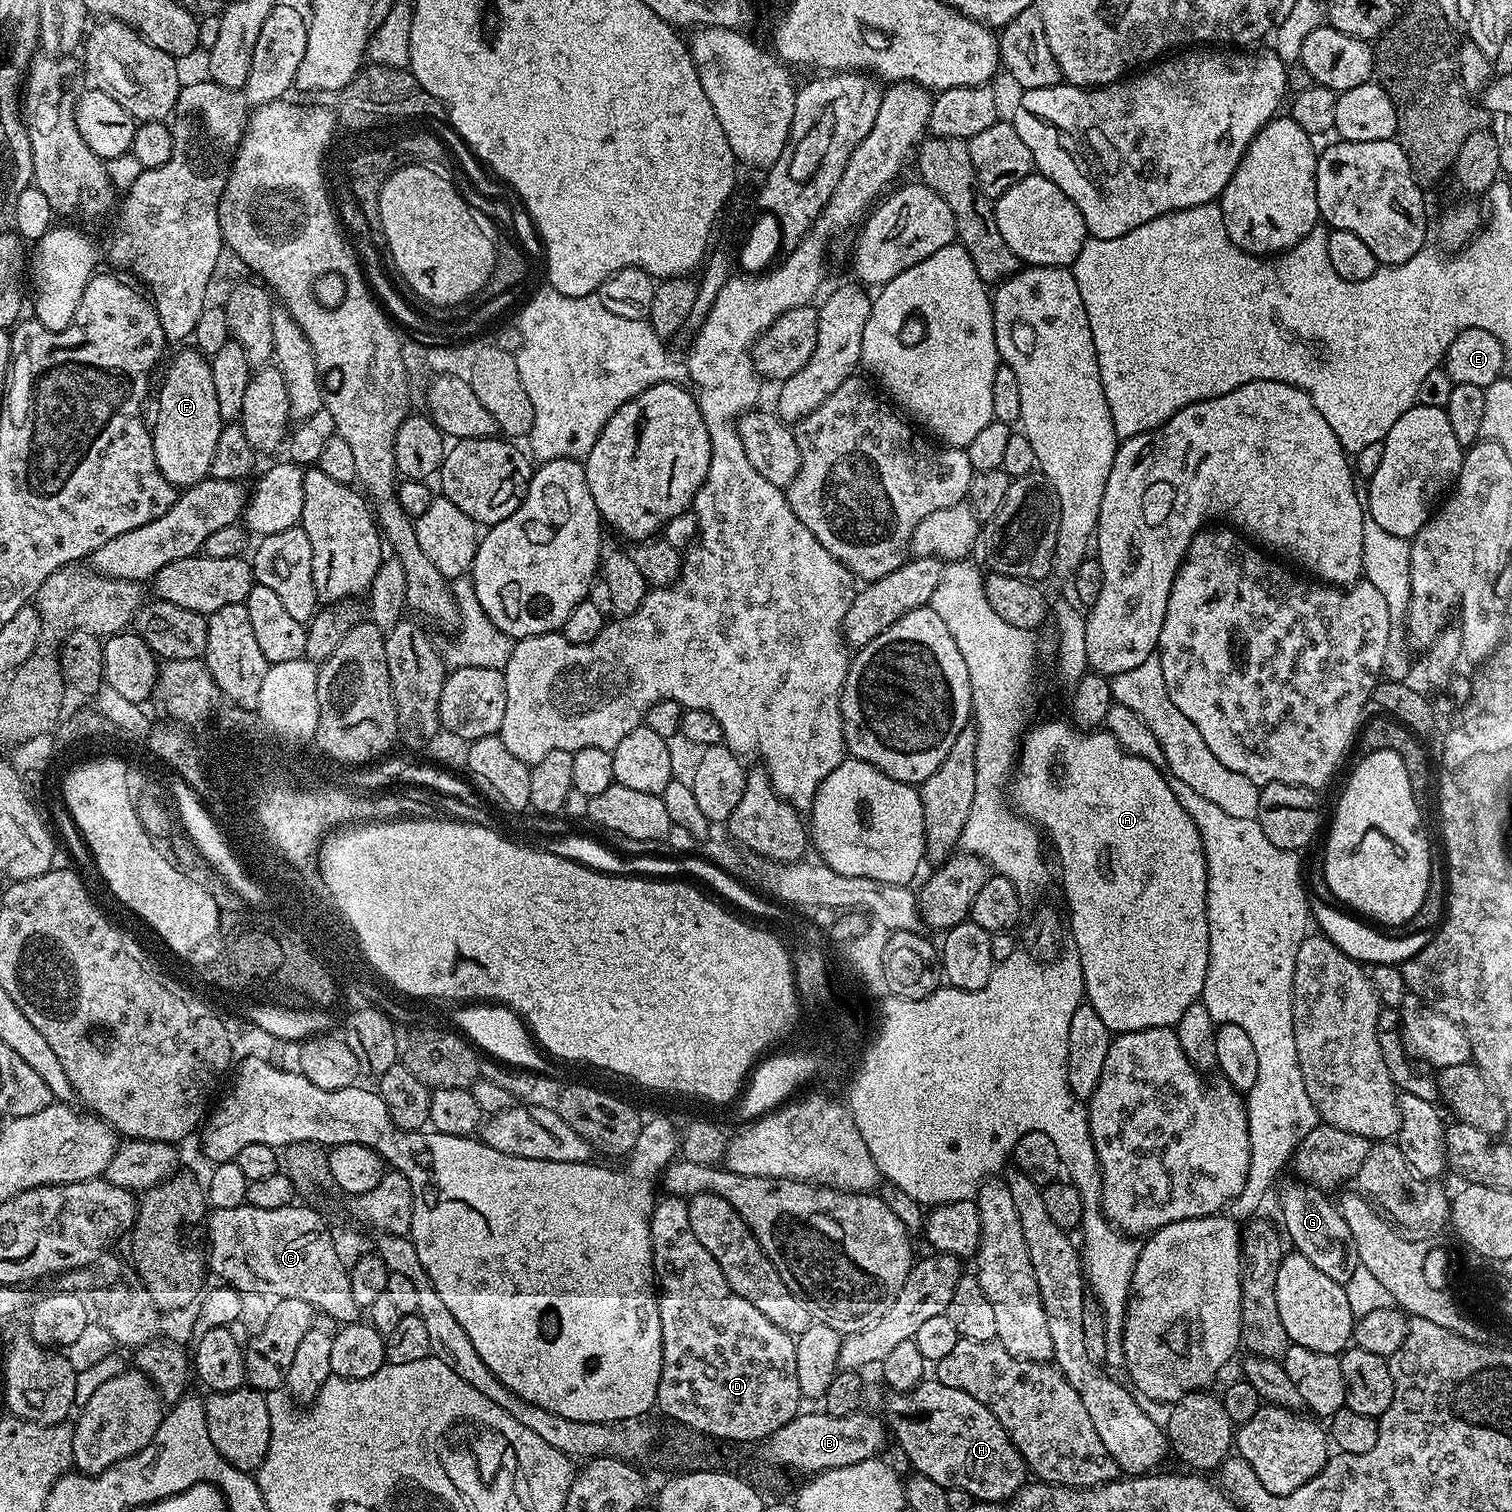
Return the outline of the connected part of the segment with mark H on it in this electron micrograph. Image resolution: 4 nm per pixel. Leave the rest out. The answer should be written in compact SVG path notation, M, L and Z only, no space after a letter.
M935 1378L925 1379L916 1388L889 1397L887 1427L891 1435L892 1432L896 1435L895 1443L906 1452L911 1467L919 1475L930 1478L930 1482L938 1482L938 1486L946 1490L964 1490L972 1496L973 1501L986 1504L1006 1501L1024 1487L1030 1476L1028 1465L1006 1434L1002 1422L998 1422L998 1418L994 1418L994 1414L990 1414L990 1410L982 1406L978 1398L970 1398L966 1390L954 1390L954 1386L946 1386Z

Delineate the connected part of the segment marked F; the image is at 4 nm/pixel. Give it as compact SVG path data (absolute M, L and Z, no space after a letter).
M195 347L184 348L169 362L160 384L160 409L151 429L158 470L180 490L205 479L214 458L214 446L218 446L221 427L209 357Z

